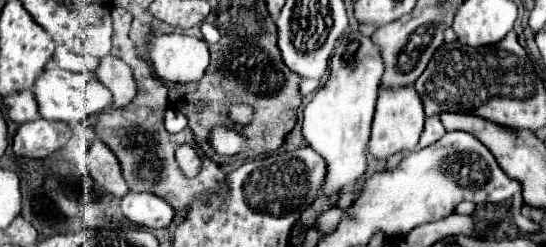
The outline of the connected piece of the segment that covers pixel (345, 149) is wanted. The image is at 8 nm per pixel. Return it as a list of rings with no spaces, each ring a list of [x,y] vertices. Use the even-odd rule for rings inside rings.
[[[352,32],[334,48],[330,78],[304,108],[302,134],[328,164],[328,176],[322,188],[324,194],[350,190],[366,172],[366,146],[370,140],[370,122],[374,116],[382,74],[384,64],[380,58],[380,48],[360,32]]]

